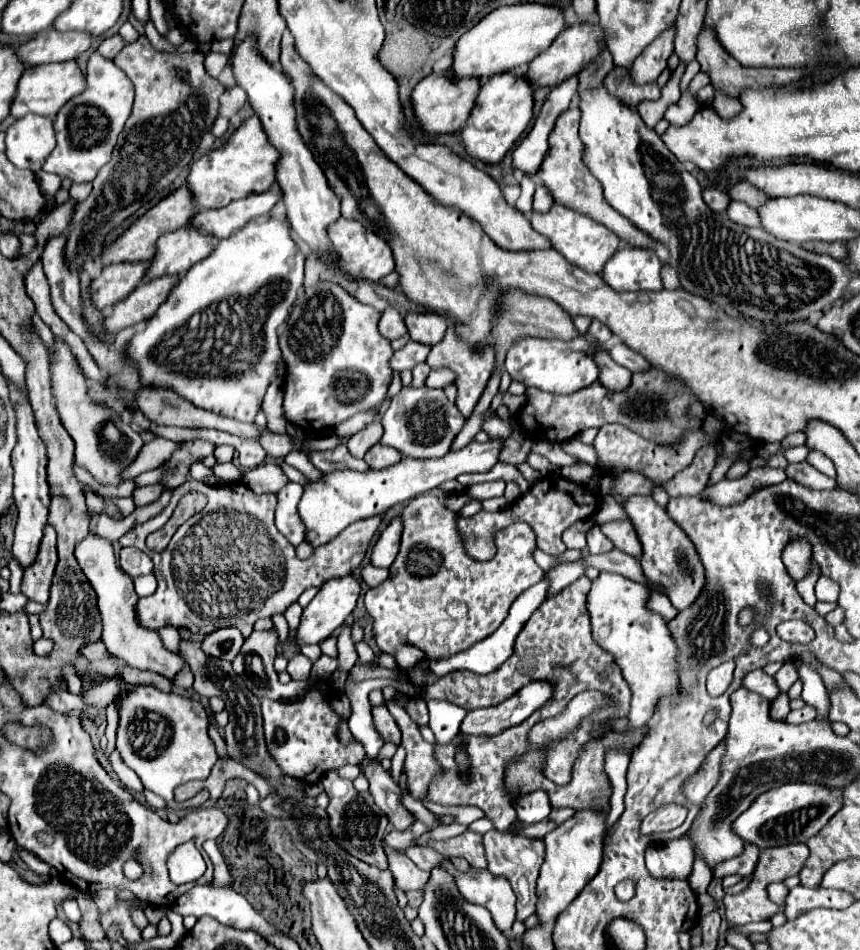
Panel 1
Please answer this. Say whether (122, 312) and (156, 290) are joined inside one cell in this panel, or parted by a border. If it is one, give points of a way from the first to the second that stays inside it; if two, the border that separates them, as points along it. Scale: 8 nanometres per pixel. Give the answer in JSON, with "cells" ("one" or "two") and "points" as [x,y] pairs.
{"cells":"one","points":[[139,305]]}

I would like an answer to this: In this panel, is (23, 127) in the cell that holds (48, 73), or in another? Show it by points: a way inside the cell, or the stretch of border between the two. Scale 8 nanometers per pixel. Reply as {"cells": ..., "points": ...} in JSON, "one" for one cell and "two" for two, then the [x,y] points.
{"cells":"two","points":[[17,119],[22,118],[22,116],[25,116],[29,113],[39,114],[40,116],[53,118]]}

